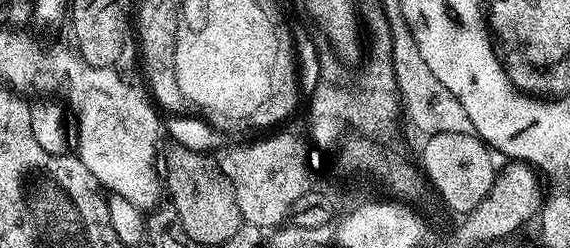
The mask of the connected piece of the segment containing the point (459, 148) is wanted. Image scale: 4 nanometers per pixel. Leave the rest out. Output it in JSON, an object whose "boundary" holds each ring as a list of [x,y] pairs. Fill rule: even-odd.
{"boundary":[[[442,132],[431,135],[421,152],[422,173],[429,187],[440,193],[440,198],[452,210],[472,212],[487,196],[498,173],[492,163],[493,151],[476,135]]]}

